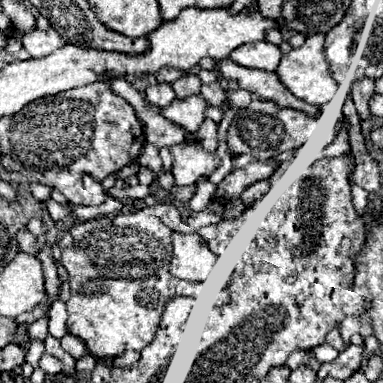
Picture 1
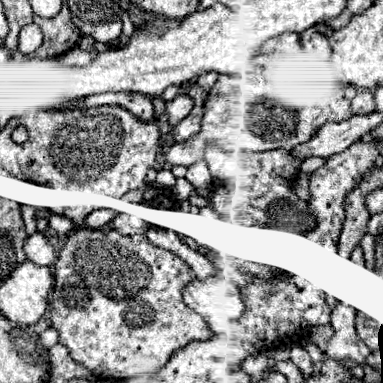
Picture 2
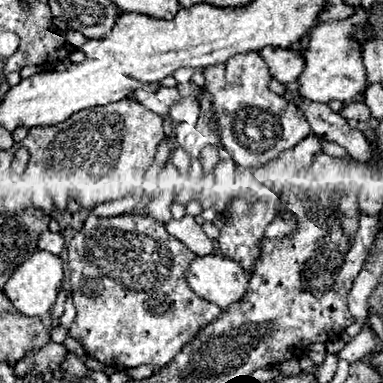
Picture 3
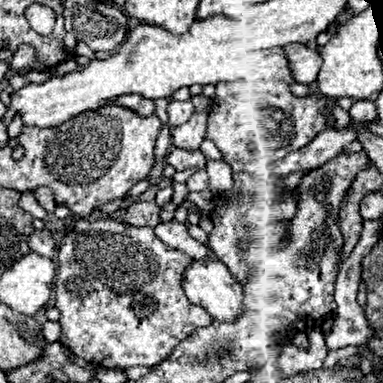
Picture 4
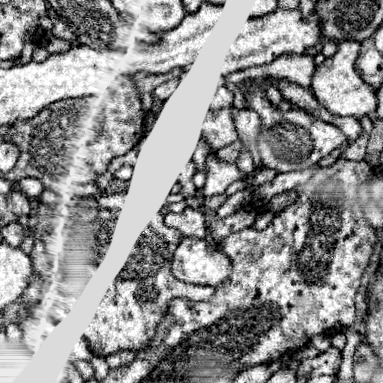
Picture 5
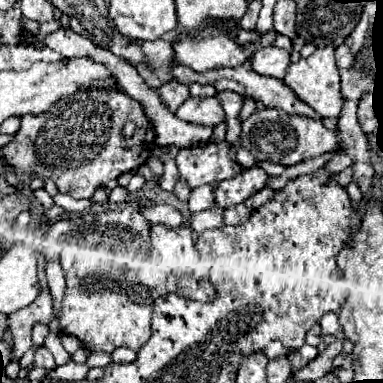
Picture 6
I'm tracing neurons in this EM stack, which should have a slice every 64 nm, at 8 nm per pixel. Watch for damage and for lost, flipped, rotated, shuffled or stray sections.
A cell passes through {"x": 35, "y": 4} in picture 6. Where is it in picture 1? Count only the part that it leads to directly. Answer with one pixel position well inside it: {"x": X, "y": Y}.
{"x": 25, "y": 21}

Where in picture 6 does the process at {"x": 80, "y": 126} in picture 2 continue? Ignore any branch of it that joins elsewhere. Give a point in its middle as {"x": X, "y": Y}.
{"x": 80, "y": 144}

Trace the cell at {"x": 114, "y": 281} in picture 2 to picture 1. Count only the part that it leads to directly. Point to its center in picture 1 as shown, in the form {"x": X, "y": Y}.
{"x": 121, "y": 264}

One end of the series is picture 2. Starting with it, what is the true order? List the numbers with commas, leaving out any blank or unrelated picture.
2, 4, 3, 5, 1, 6

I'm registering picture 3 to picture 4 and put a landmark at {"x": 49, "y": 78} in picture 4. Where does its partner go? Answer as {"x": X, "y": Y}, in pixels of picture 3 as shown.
{"x": 52, "y": 75}

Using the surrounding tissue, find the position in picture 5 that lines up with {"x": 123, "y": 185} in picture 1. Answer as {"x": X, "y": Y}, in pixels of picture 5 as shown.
{"x": 121, "y": 172}

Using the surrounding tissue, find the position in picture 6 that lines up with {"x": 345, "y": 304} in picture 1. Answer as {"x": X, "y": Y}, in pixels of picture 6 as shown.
{"x": 327, "y": 305}

